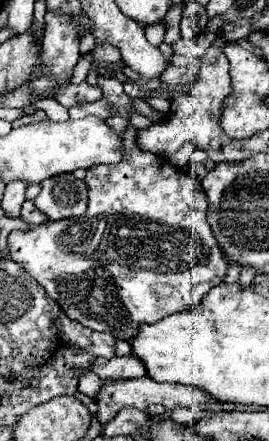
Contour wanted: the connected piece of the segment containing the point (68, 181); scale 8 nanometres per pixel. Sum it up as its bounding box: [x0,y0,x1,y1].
[33,174,87,220]

